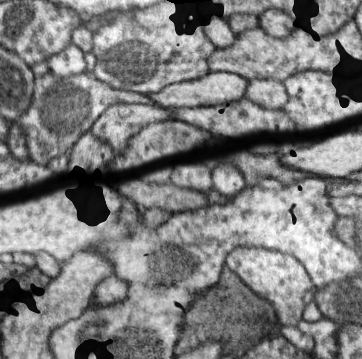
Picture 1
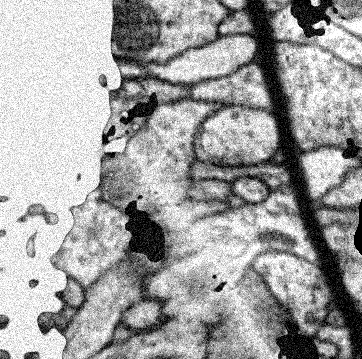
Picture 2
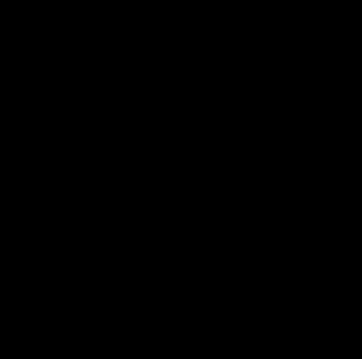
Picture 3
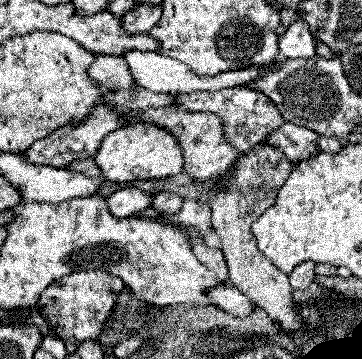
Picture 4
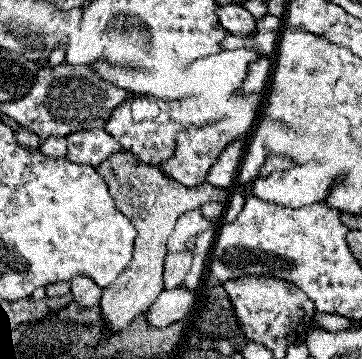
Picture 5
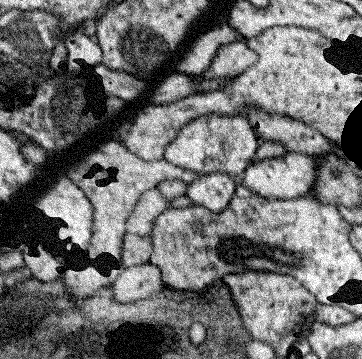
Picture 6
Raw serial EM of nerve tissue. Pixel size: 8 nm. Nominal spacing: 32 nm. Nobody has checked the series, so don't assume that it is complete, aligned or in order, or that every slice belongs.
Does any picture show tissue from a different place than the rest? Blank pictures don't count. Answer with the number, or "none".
none

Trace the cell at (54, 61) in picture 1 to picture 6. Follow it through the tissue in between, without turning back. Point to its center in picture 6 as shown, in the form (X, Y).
(82, 52)

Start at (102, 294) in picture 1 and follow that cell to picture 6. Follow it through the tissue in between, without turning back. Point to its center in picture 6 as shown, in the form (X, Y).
(135, 284)

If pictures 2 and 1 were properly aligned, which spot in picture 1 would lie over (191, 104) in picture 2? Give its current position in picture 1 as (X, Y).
(186, 126)

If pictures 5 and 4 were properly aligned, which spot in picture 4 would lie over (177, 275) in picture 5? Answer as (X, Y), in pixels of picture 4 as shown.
(215, 270)

